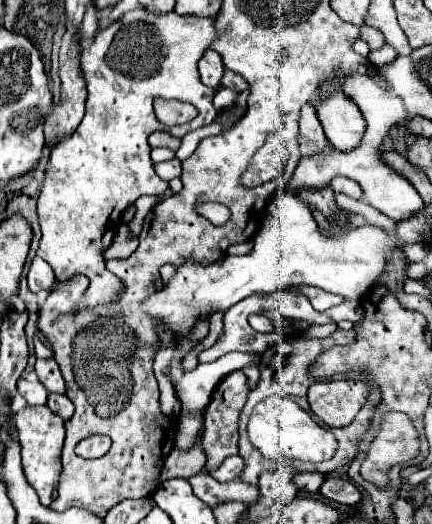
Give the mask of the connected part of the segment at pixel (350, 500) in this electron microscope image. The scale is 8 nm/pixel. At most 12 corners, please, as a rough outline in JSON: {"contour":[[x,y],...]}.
{"contour":[[328,476],[320,494],[346,506],[362,500],[358,486]]}

